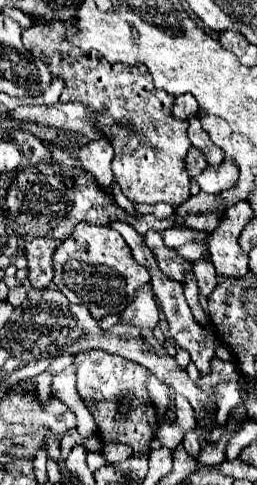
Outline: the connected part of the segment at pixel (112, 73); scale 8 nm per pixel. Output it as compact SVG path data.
M33 25L23 31L23 43L29 49L35 49L35 55L41 57L53 71L55 77L65 79L65 89L61 101L81 101L99 113L107 113L109 121L125 117L137 127L137 135L129 135L125 129L117 129L111 135L114 149L113 173L123 195L133 203L169 203L179 207L189 199L189 175L185 169L185 157L191 149L187 139L188 122L173 119L169 109L175 97L157 89L153 79L145 73L143 65L127 67L123 63L109 63L95 51L81 51L67 37L73 31L63 25Z

